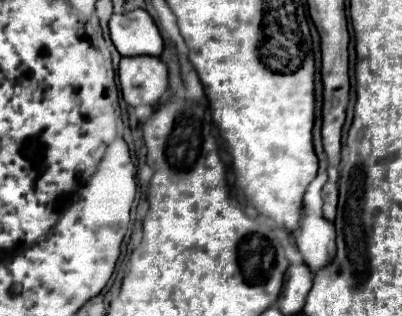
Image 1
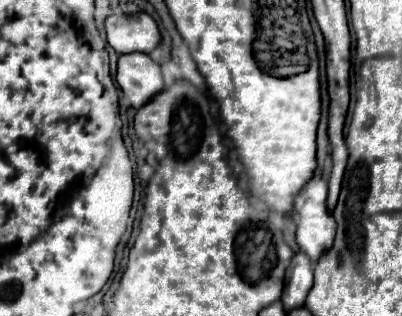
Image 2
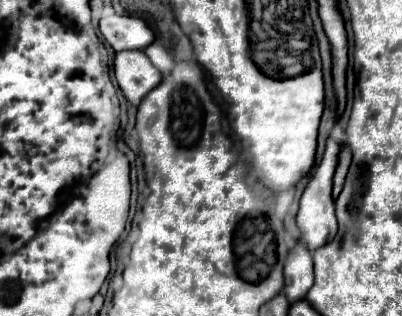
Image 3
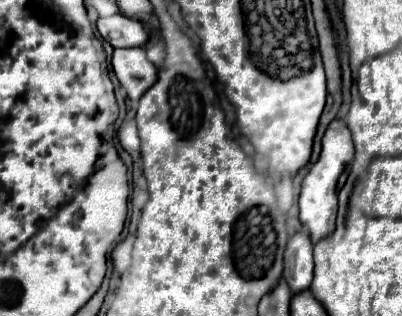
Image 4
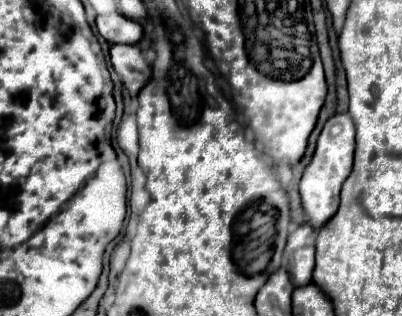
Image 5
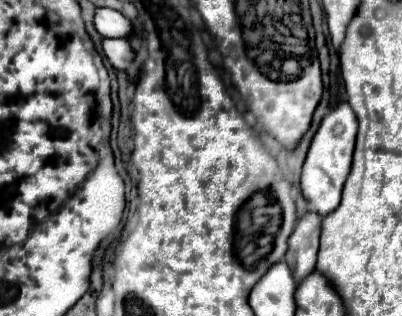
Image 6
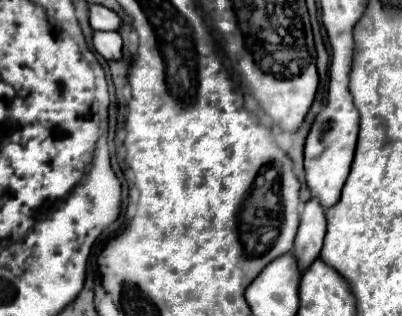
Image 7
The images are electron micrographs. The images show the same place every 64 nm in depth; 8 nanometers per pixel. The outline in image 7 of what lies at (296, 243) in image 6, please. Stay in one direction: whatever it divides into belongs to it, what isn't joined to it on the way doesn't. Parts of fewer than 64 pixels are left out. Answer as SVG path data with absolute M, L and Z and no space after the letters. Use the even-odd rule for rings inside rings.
M310 198L304 206L302 222L294 244L294 252L302 270L306 270L308 264L312 264L312 260L320 256L324 236L326 236L326 210L316 198Z

